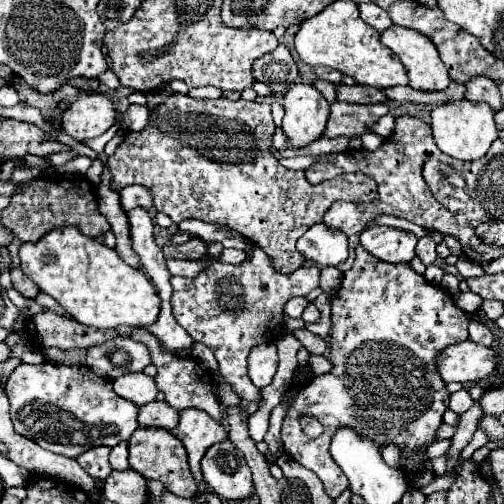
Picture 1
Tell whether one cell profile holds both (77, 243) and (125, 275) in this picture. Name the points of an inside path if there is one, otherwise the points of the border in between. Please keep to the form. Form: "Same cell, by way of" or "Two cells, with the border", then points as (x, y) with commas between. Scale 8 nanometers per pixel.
Same cell, by way of (89, 243), (112, 273)

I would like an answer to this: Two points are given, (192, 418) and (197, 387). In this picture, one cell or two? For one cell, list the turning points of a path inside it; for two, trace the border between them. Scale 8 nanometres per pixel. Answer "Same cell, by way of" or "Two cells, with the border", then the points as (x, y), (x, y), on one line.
Two cells, with the border (180, 411), (187, 408), (197, 408), (197, 410), (207, 412), (217, 422), (225, 422)

